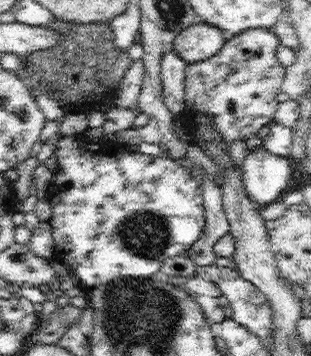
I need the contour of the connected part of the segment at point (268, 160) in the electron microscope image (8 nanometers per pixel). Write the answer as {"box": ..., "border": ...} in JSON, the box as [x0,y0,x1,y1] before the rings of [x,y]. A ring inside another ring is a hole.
{"box":[244,145,291,207],"border":[[[262,145],[250,151],[244,164],[244,181],[259,207],[277,201],[291,187],[291,164]]]}

